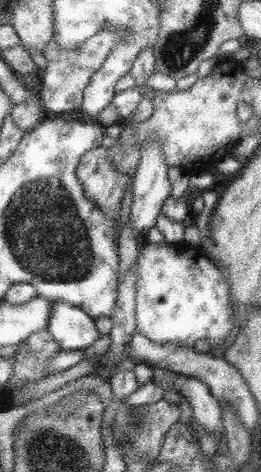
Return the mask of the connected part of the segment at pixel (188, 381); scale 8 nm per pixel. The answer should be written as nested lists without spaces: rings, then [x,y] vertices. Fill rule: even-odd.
[[[182,376],[180,380],[182,380],[182,384],[177,392],[190,403],[193,421],[206,428],[210,434],[214,434],[219,441],[222,440],[223,410],[208,385],[196,377]]]

